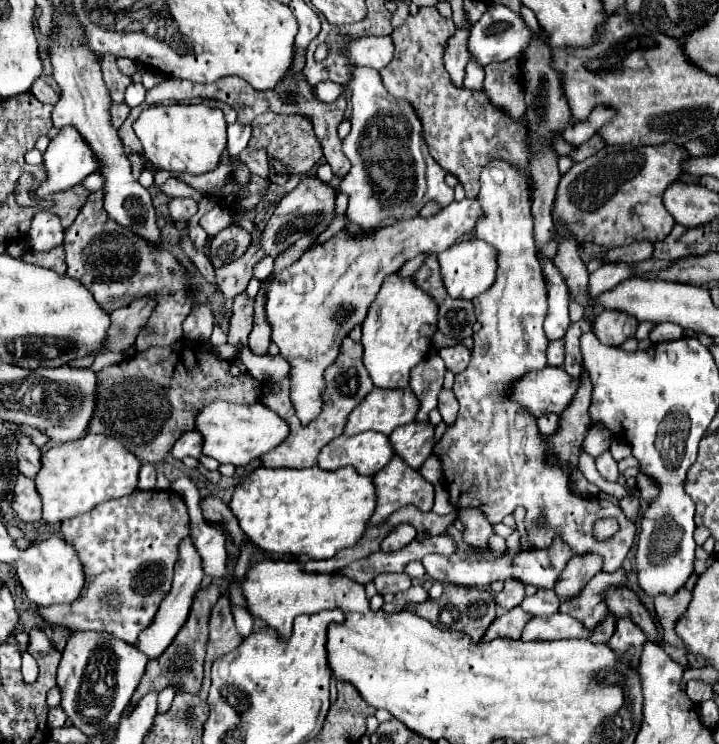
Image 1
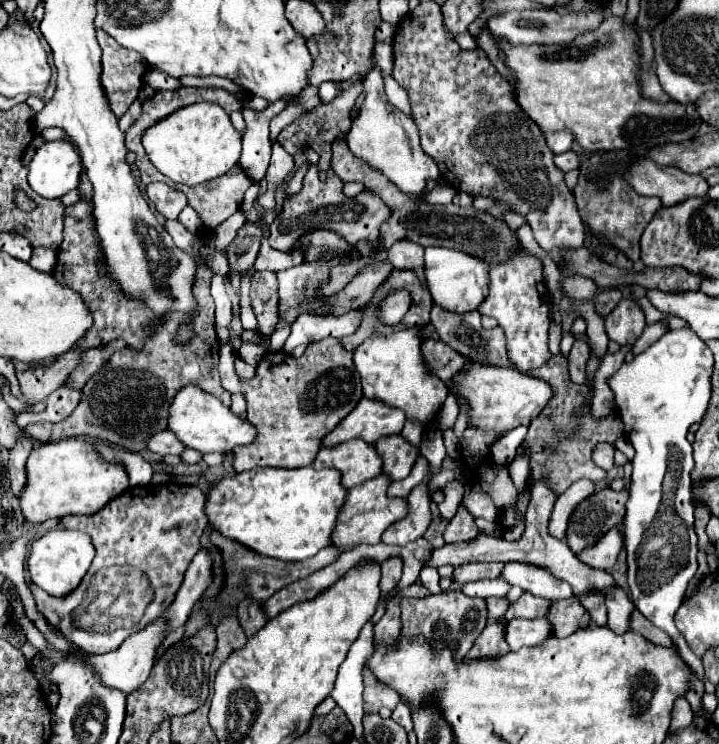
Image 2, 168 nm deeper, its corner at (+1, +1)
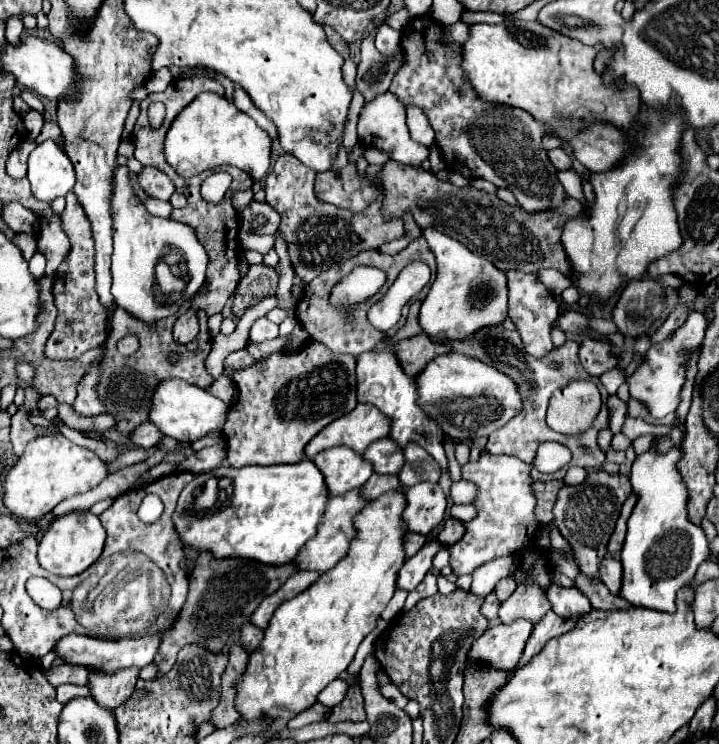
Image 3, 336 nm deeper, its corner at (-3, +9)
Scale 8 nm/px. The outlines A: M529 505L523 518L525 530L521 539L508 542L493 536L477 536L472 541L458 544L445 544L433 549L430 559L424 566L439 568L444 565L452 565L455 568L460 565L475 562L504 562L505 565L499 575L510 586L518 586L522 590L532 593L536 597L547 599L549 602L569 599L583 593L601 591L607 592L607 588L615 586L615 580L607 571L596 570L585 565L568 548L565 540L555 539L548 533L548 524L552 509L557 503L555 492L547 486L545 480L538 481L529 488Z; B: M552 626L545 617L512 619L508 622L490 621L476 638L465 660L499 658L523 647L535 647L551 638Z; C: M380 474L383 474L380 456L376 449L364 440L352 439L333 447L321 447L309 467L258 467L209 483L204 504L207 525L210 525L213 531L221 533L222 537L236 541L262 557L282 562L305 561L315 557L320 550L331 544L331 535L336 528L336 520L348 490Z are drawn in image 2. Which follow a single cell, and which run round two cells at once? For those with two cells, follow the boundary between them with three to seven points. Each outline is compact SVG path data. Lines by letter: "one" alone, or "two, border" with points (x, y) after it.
A: two, border (505, 564), (508, 561), (517, 561), (541, 566), (553, 576), (564, 580), (574, 595)
B: two, border (505, 622), (503, 638), (510, 651)
C: two, border (311, 467), (317, 469), (325, 467), (334, 468), (340, 475), (339, 482), (347, 490)

